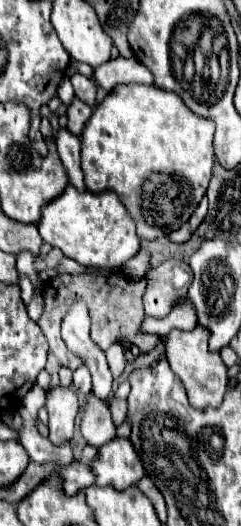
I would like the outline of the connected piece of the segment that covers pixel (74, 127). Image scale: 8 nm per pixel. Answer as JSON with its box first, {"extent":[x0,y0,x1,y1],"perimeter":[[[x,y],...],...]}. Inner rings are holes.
{"extent":[66,98,92,136],"perimeter":[[[74,98],[74,100],[66,106],[66,116],[68,116],[68,130],[70,130],[72,134],[80,136],[82,126],[84,126],[86,120],[92,116],[92,106],[88,106],[86,102]]]}

